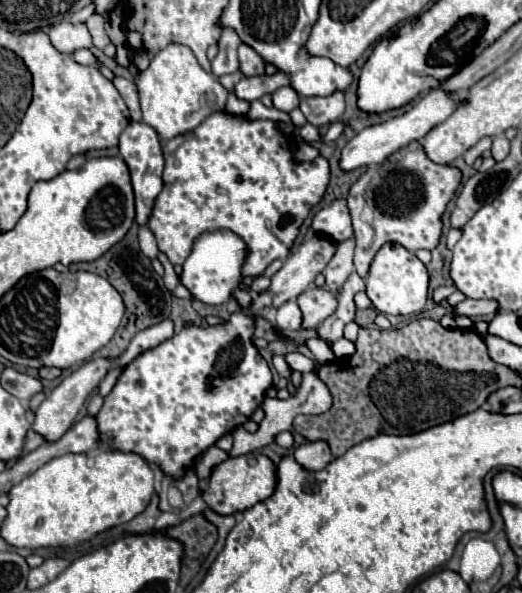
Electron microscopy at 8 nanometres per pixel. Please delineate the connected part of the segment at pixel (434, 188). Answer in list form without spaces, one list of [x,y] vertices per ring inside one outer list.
[[[412,142],[392,154],[384,164],[368,168],[368,172],[350,188],[348,208],[354,224],[356,252],[354,268],[366,278],[374,254],[382,244],[392,242],[404,246],[408,252],[420,248],[434,250],[442,234],[442,214],[460,184],[460,170],[452,166],[438,166],[422,154],[420,142]]]

